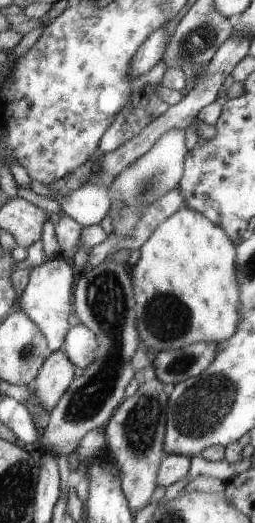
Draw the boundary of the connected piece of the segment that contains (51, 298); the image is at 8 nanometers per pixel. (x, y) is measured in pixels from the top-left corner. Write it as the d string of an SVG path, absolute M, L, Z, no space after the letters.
M64 257L46 263L41 270L33 269L31 280L25 287L16 309L24 310L41 327L49 341L49 354L64 347L65 339L71 330L70 317L75 307L76 267Z

